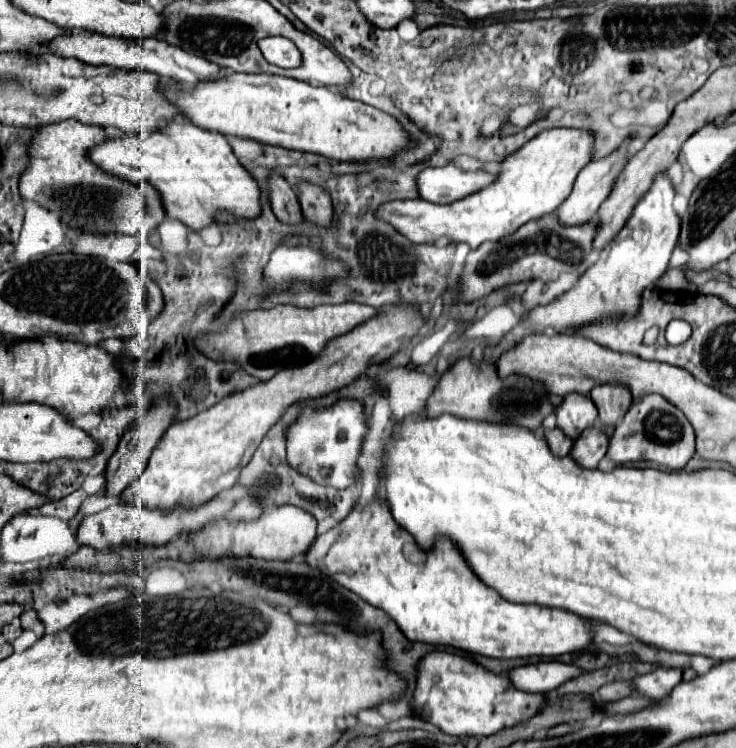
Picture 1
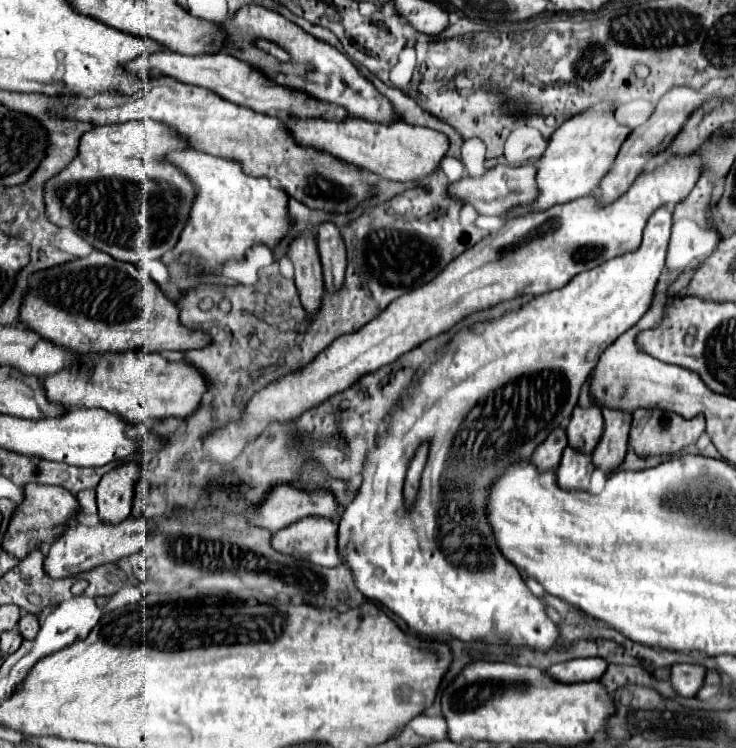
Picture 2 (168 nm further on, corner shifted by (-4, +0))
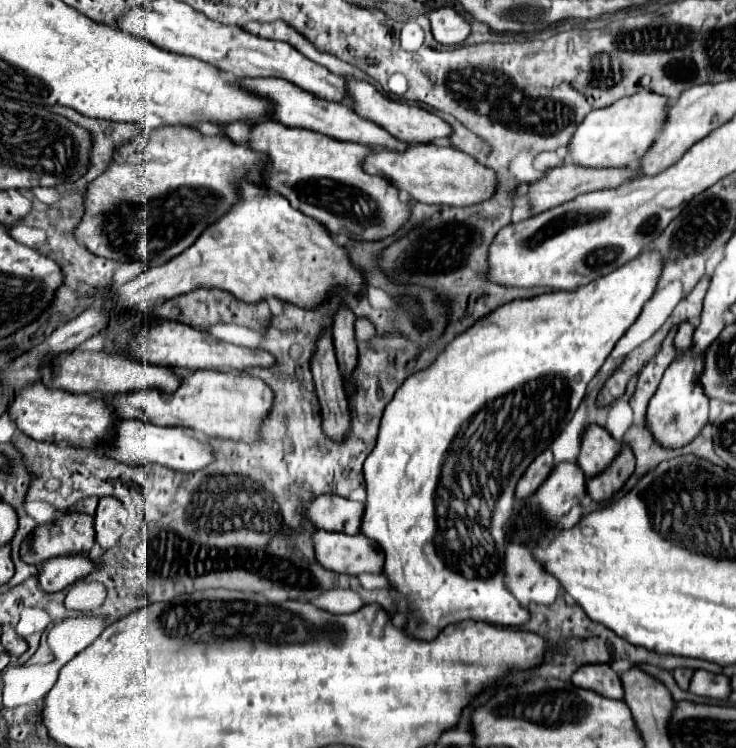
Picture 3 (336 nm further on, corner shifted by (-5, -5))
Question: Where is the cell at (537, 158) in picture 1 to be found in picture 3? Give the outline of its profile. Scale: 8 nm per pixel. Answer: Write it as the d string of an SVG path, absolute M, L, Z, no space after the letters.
M635 93L623 97L609 107L591 111L569 141L569 157L575 165L593 167L593 169L611 169L611 167L633 167L641 153L649 149L653 137L661 133L661 121L665 121L667 99L657 93Z

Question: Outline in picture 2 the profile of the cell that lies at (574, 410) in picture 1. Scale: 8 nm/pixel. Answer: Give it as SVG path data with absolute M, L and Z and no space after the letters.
M576 406L566 432L568 432L568 446L578 448L578 452L588 452L590 456L604 432L604 418L600 408Z

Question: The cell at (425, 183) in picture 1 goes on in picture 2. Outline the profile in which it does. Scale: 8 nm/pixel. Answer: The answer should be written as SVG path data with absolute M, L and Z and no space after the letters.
M526 164L520 168L510 168L510 166L496 166L488 170L480 178L460 178L458 182L452 182L450 194L454 198L460 198L476 208L478 214L488 214L488 216L506 216L516 208L516 204L528 204L528 200L536 200L536 166Z

